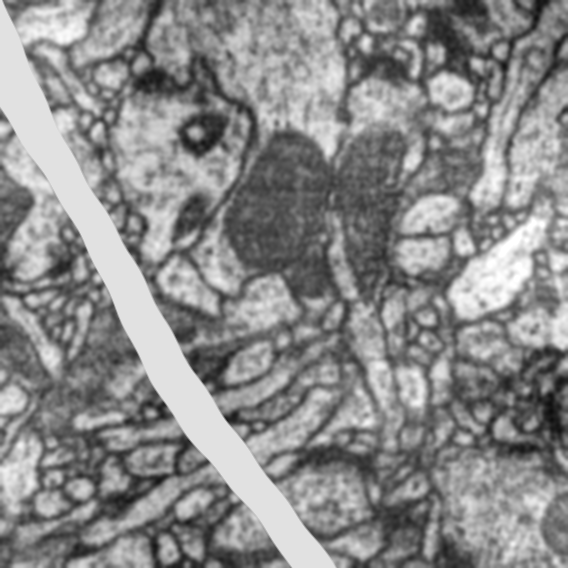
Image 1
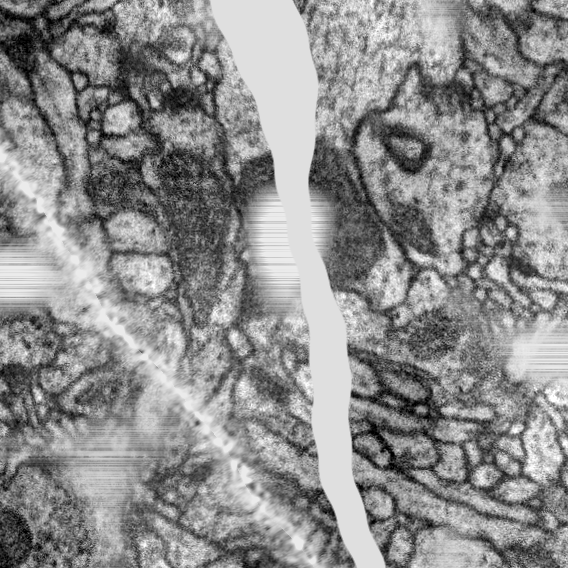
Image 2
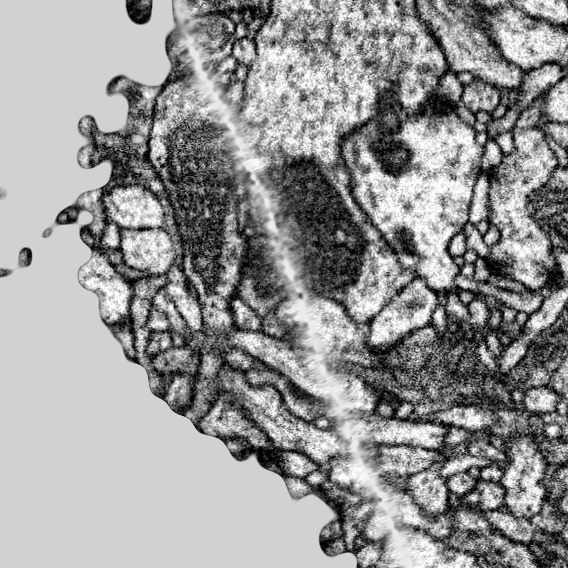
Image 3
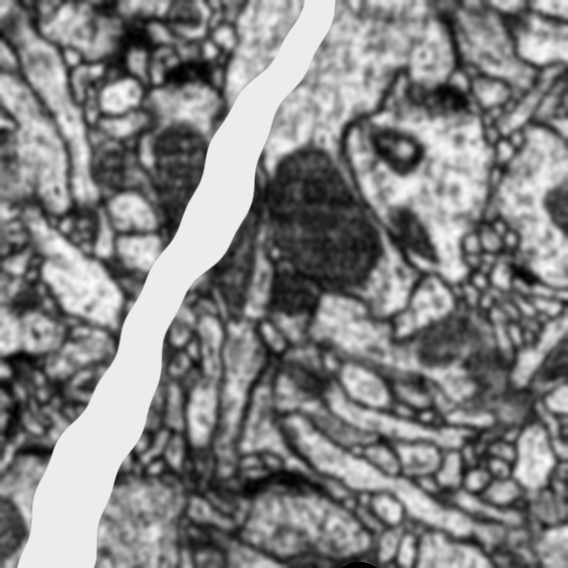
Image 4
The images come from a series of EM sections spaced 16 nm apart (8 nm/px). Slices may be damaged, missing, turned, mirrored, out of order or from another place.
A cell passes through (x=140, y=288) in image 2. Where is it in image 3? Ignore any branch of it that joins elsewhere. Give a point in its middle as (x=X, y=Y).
(x=150, y=251)

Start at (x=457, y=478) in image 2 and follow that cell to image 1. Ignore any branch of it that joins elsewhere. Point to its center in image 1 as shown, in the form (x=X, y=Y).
(x=115, y=482)

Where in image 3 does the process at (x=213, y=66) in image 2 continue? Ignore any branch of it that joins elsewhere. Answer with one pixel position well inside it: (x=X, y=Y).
(x=243, y=51)

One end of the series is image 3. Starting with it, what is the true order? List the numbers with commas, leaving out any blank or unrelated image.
3, 1, 4, 2

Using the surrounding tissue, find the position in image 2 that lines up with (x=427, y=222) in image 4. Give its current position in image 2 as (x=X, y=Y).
(x=431, y=219)

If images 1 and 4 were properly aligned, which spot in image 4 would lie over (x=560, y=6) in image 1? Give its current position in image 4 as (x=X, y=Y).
(x=12, y=12)

